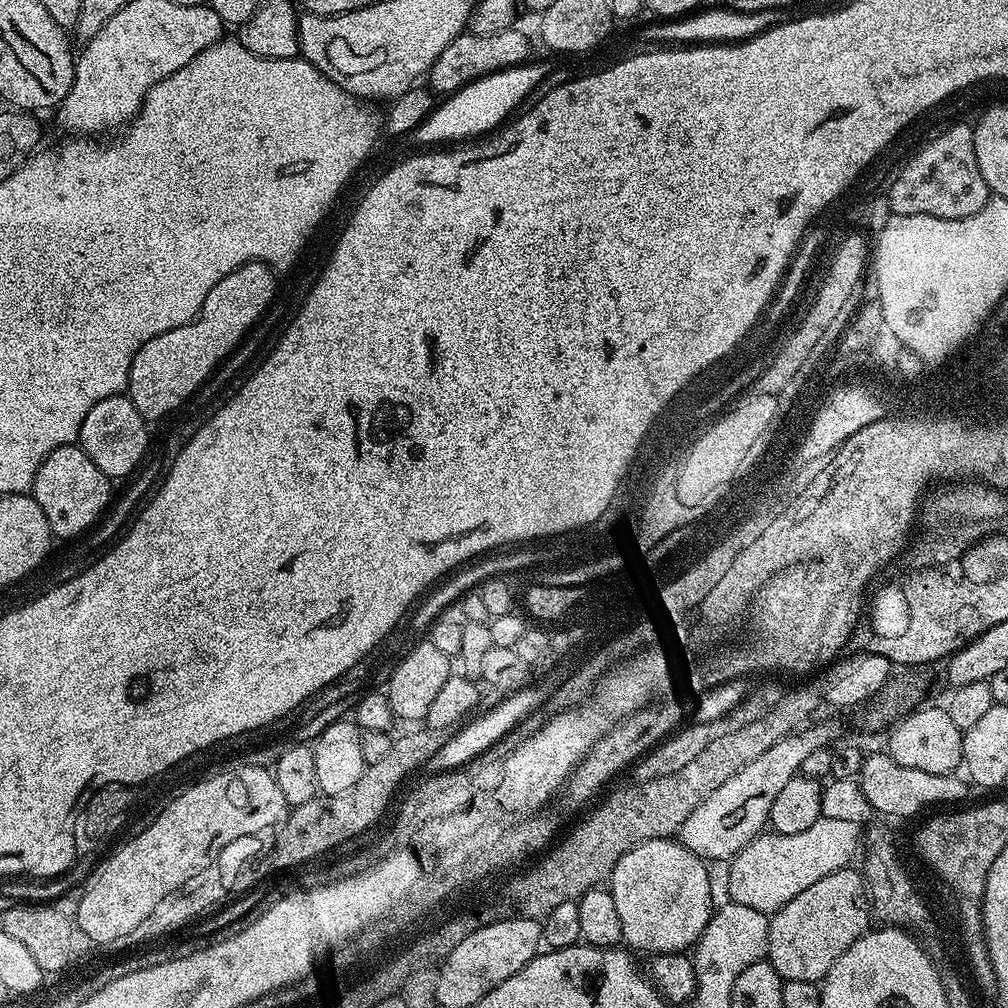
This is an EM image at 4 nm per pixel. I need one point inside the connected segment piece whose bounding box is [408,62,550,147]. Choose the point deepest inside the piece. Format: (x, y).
(478, 108)

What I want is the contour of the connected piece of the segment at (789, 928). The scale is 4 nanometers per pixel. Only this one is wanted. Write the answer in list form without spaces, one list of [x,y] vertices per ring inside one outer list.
[[[847,866],[832,874],[819,878],[818,882],[809,886],[796,898],[791,898],[781,909],[771,913],[768,921],[768,963],[774,966],[780,979],[794,982],[810,982],[815,984],[823,981],[828,972],[850,950],[850,946],[863,936],[870,928],[869,896],[866,891],[864,877],[855,867]]]

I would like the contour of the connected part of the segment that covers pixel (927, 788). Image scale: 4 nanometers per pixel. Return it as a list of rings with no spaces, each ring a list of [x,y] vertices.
[[[883,751],[865,755],[862,762],[862,770],[858,777],[859,786],[866,796],[866,800],[872,807],[873,813],[881,816],[892,815],[895,817],[909,818],[915,812],[923,810],[927,804],[952,804],[955,800],[960,800],[964,796],[965,781],[959,780],[959,775],[947,772],[946,774],[926,774],[926,770],[914,770],[910,766],[902,766],[894,762],[894,758]]]

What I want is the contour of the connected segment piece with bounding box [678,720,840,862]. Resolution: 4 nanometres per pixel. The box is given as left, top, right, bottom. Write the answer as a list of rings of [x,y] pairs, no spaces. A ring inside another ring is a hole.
[[[824,720],[821,724],[809,723],[792,733],[783,736],[766,754],[758,754],[754,762],[742,766],[734,778],[726,778],[714,794],[710,794],[694,810],[690,810],[690,818],[682,822],[678,833],[679,843],[686,846],[695,856],[705,862],[712,860],[731,861],[739,852],[765,831],[772,815],[774,798],[782,794],[786,782],[790,782],[800,771],[802,762],[814,750],[835,745],[840,736],[840,728],[832,720]]]

